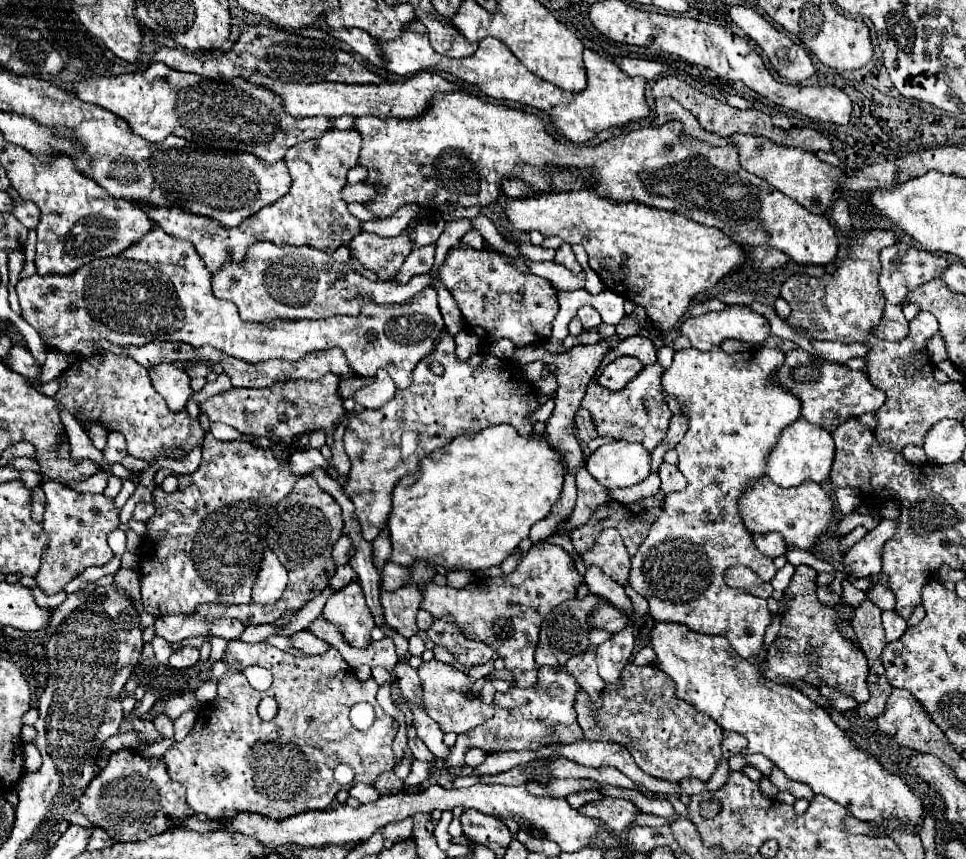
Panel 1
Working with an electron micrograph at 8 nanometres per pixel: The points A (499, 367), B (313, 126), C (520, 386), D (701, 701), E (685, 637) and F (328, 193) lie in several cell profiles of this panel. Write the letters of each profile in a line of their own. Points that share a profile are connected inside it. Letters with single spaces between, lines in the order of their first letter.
A C
B
D E
F

